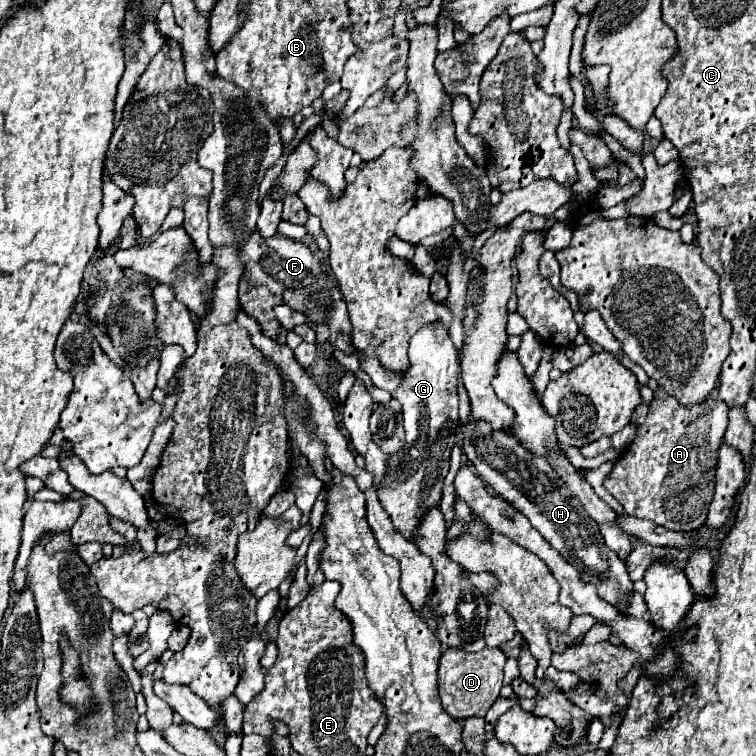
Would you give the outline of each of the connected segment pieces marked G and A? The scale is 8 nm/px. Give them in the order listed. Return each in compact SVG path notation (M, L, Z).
M436 320L420 328L408 342L410 366L392 398L400 402L406 430L406 446L390 458L388 476L380 486L378 500L392 518L398 532L408 540L416 536L420 512L436 506L442 498L442 482L448 474L450 450L458 428L458 380L460 360L448 328Z
M664 390L654 394L650 404L648 418L642 426L638 426L636 438L630 448L622 454L622 458L614 464L610 474L604 478L604 488L622 504L622 508L646 520L652 520L668 530L690 532L704 524L708 514L708 504L712 502L712 480L716 468L716 448L720 448L724 430L728 426L728 404L722 400L707 399L701 405L680 406L678 401L668 396Z

